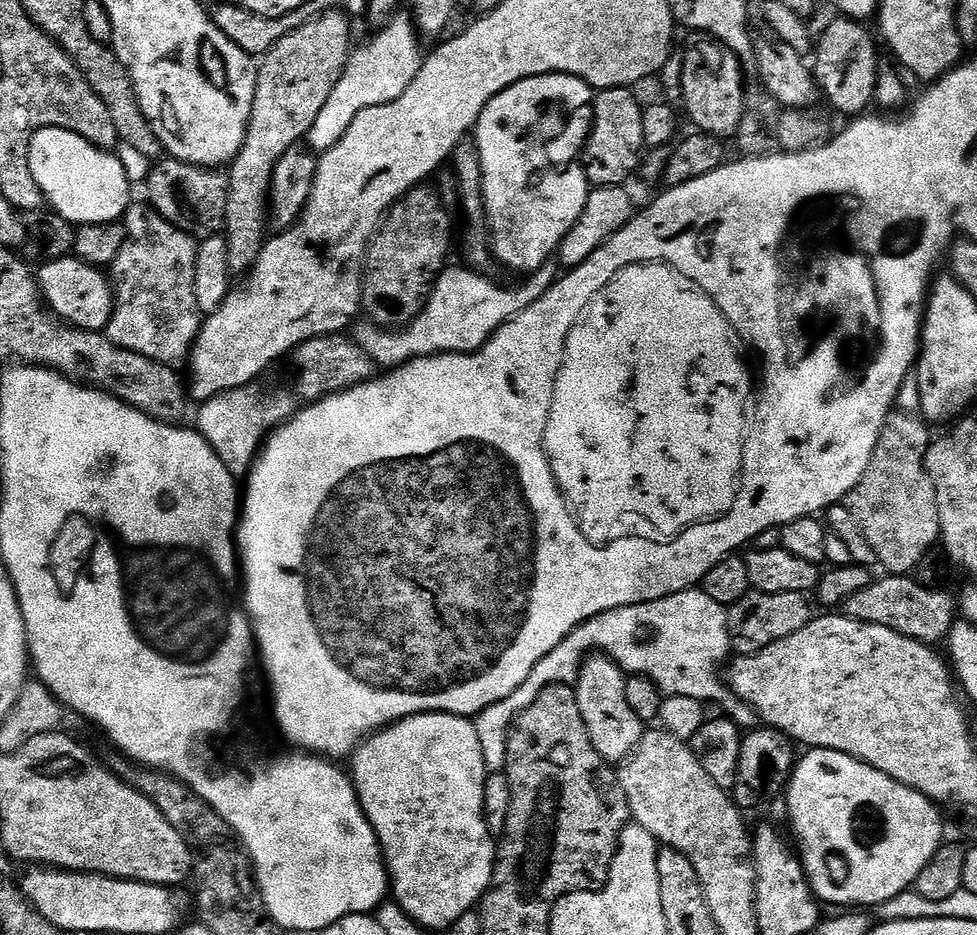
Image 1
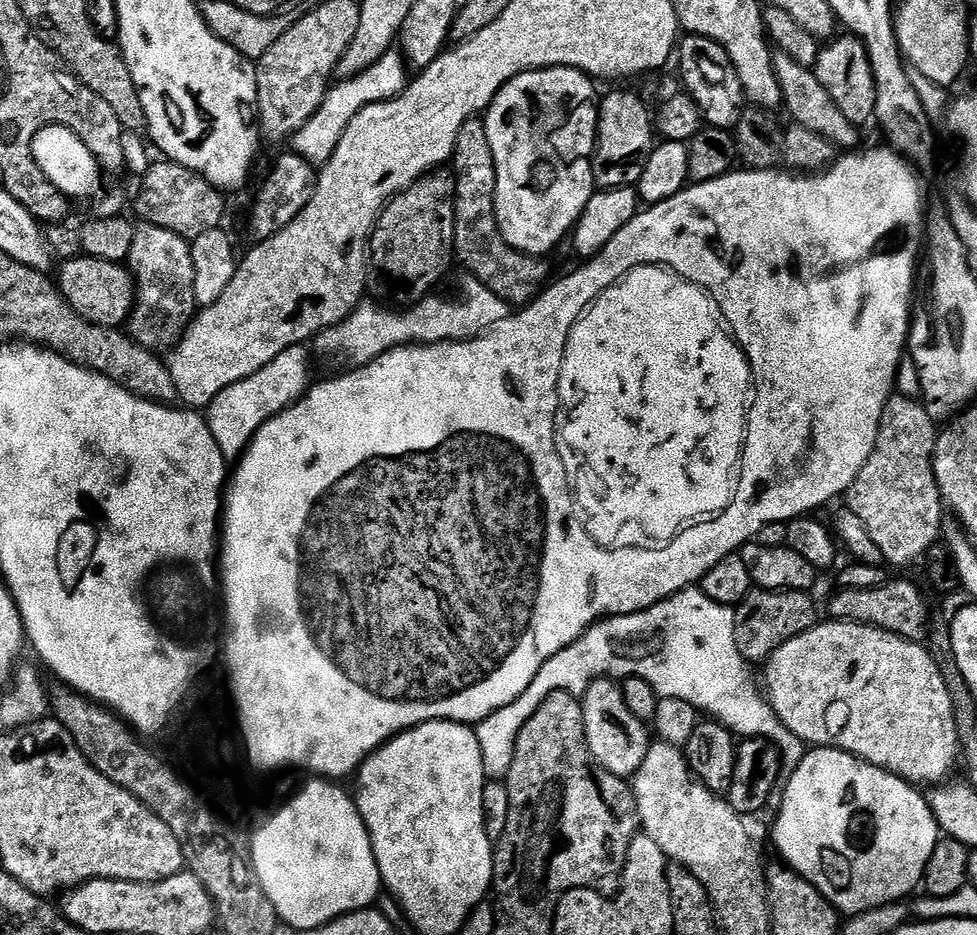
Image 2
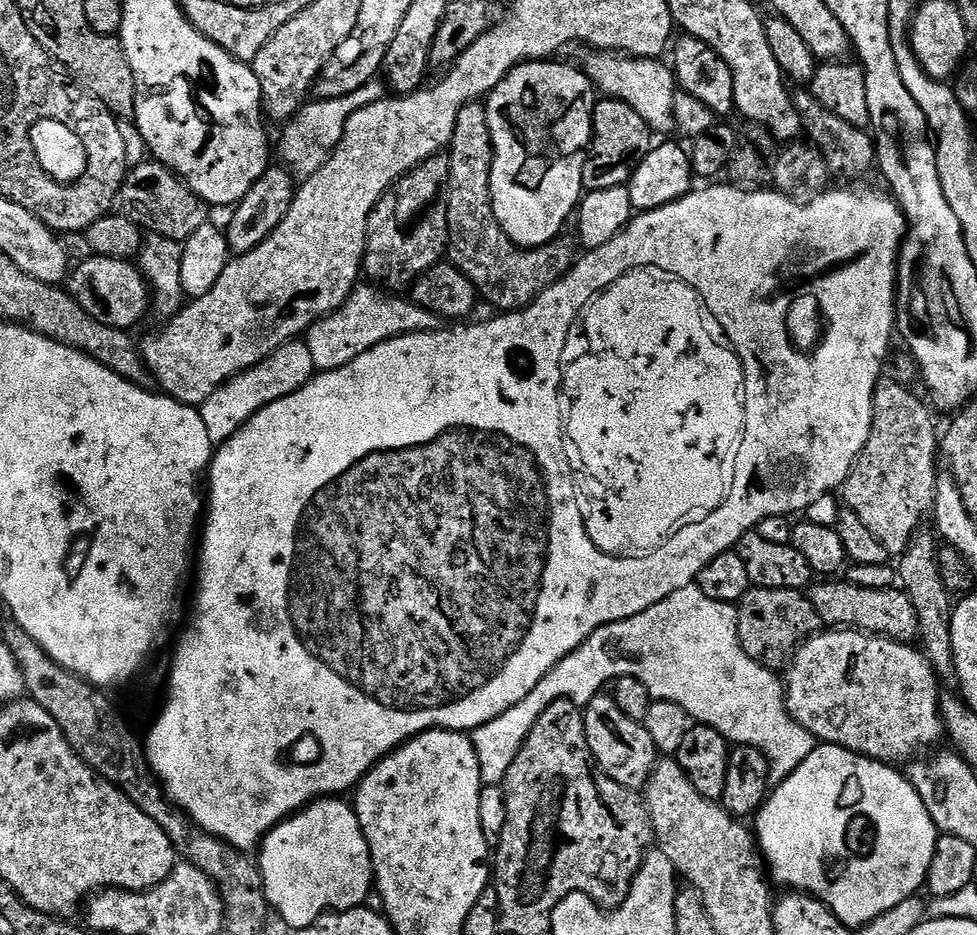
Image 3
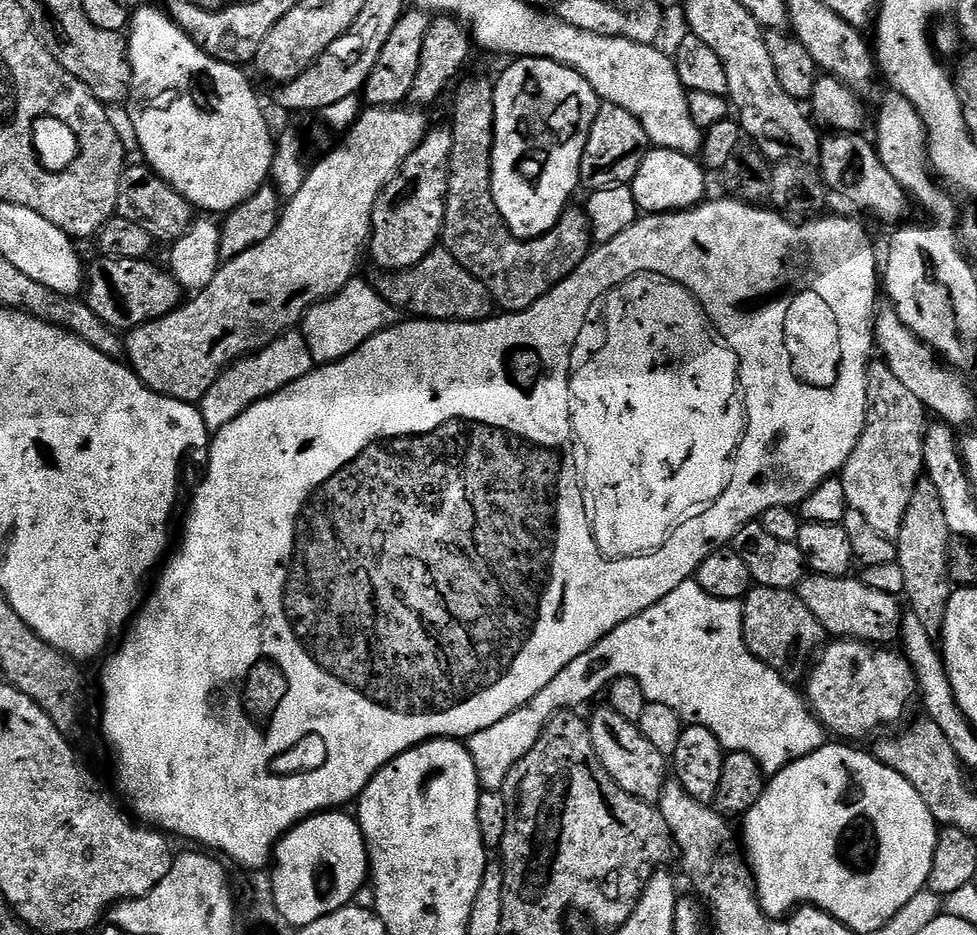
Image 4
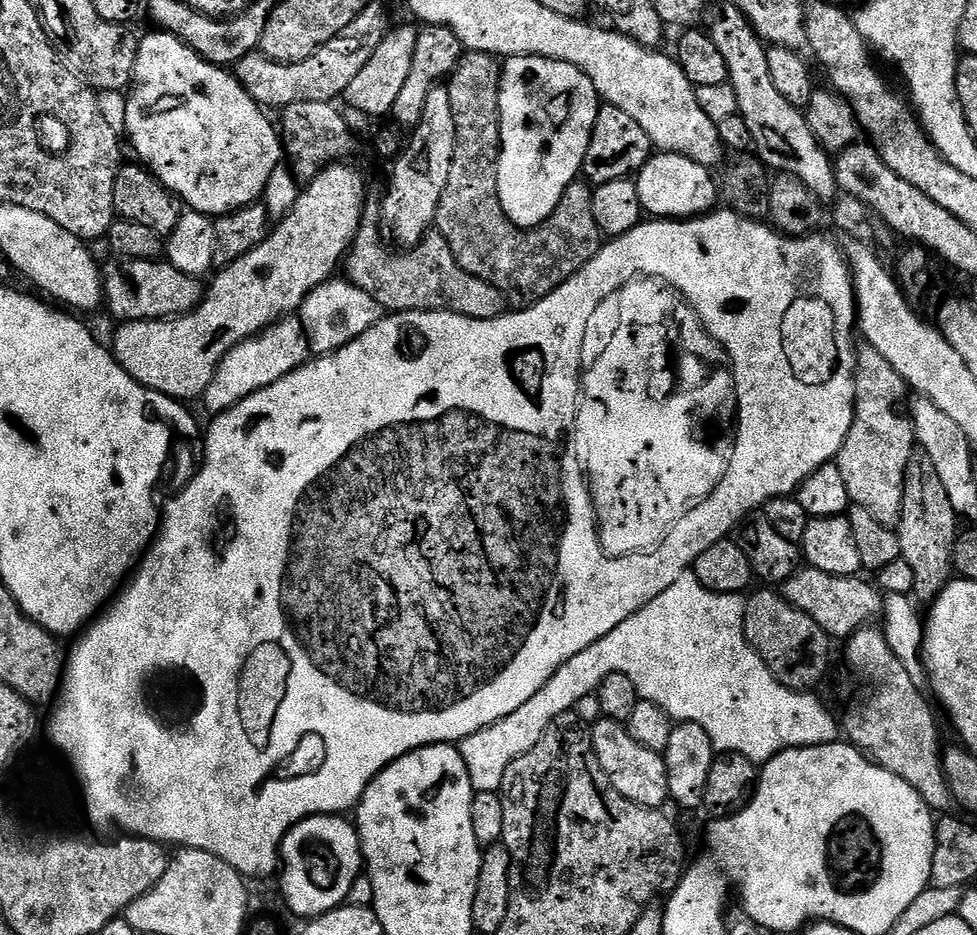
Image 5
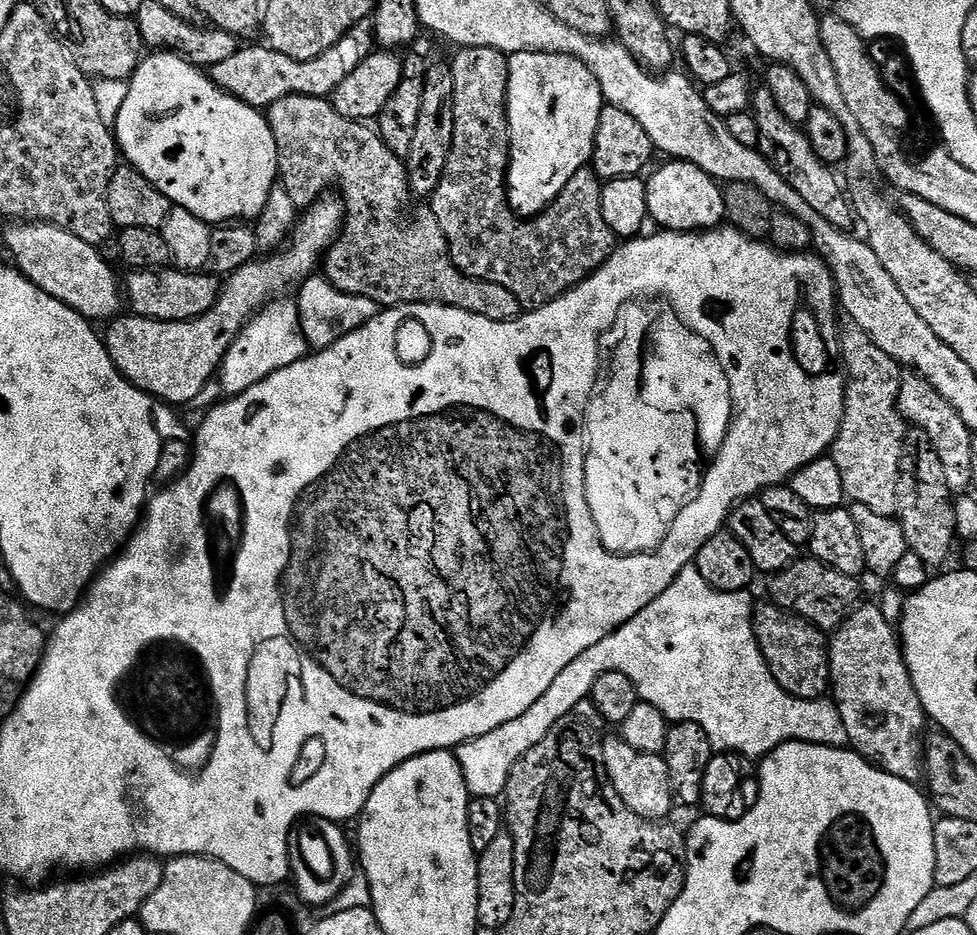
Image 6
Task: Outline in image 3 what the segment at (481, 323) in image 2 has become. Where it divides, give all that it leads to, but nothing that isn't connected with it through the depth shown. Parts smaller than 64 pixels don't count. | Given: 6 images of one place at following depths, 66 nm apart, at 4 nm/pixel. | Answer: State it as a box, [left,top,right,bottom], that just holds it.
[306,282,438,373]

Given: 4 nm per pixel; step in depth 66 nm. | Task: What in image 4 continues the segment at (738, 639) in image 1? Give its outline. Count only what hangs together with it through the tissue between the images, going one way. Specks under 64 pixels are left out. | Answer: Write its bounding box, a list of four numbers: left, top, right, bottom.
[742,586,826,682]

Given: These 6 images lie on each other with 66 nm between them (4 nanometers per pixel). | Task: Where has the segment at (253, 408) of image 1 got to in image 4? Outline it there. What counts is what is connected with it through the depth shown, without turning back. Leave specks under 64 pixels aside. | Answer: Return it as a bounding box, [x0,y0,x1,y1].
[198,330,314,430]

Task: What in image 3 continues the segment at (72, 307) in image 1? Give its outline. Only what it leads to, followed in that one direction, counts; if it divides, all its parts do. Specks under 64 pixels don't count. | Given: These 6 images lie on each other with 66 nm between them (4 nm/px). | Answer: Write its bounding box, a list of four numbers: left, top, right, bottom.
[66,255,150,330]

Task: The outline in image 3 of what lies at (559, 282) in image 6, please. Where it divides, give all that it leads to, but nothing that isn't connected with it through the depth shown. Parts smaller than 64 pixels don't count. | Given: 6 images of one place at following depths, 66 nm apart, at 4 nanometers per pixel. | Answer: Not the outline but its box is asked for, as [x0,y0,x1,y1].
[447,102,578,313]

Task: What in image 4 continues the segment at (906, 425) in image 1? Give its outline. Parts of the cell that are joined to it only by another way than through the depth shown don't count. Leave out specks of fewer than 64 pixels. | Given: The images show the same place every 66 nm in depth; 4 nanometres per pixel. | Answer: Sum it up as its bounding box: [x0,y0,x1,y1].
[838,362,926,537]

